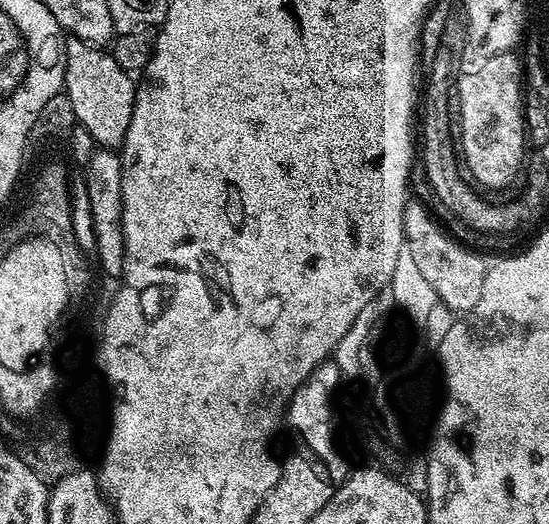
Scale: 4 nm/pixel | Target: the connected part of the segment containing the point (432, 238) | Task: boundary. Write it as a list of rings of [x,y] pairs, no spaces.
[[[415,200],[408,201],[403,207],[403,240],[410,249],[419,271],[429,280],[430,287],[436,290],[436,296],[454,311],[462,316],[481,300],[481,288],[485,284],[485,276],[489,265],[488,259],[479,254],[470,254],[455,238],[450,238],[437,223],[431,219],[431,214]]]

